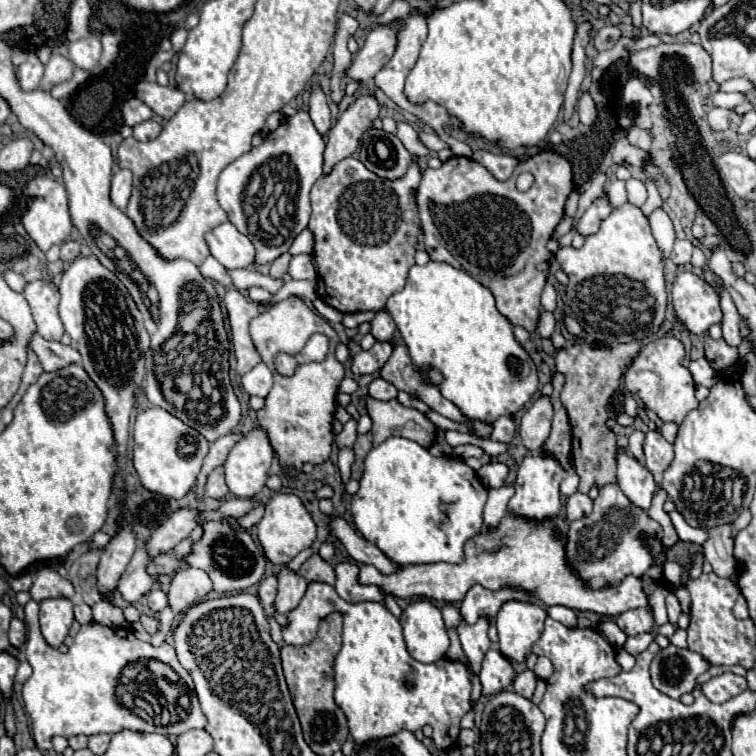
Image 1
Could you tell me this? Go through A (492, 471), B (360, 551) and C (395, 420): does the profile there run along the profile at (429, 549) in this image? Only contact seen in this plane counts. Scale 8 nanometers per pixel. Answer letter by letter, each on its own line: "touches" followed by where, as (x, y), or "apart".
A: touches (481, 481)
B: touches (377, 547)
C: touches (383, 441)

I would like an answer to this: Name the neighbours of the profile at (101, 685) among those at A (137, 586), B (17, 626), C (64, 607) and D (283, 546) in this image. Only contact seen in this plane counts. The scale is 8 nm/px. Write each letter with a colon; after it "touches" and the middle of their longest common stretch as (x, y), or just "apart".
A: apart
B: touches (26, 633)
C: touches (41, 630)
D: apart

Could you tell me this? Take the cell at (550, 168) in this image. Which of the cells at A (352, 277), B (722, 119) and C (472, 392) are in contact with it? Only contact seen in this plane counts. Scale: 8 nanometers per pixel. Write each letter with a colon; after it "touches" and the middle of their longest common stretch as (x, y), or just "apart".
A: touches (416, 208)
B: apart
C: touches (461, 269)

